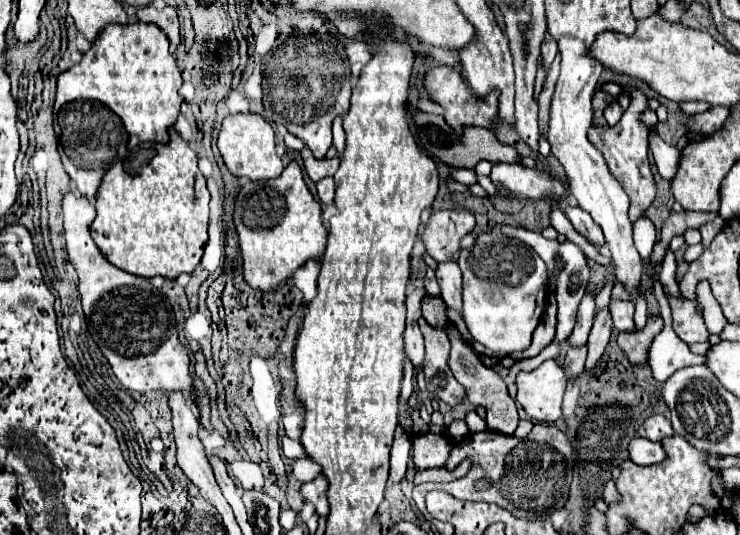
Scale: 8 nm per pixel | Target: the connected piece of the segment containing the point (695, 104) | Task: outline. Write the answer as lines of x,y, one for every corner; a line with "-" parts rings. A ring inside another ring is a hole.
685,101
685,103
679,103
679,107
681,107
681,111
685,111
685,113
703,113
703,111
707,111
711,105
709,103
703,103
703,101

